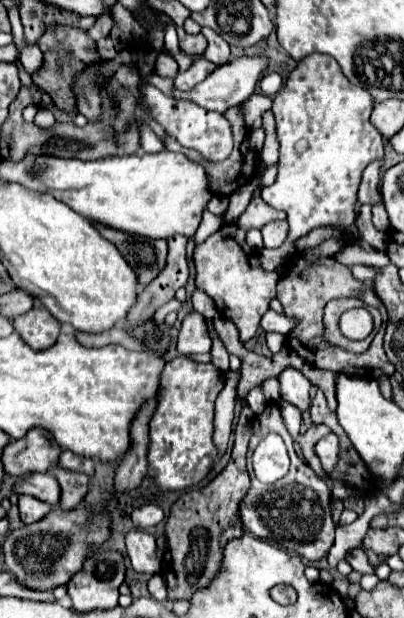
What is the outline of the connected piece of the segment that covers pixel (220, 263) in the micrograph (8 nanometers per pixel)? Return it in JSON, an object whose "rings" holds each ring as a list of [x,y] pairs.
{"rings":[[[253,197],[237,221],[211,235],[205,243],[195,245],[193,251],[195,269],[197,269],[195,275],[197,289],[205,291],[215,301],[219,313],[237,325],[241,343],[255,337],[259,329],[259,321],[263,313],[269,309],[269,301],[275,297],[275,285],[279,279],[279,271],[263,269],[259,261],[259,251],[251,249],[245,243],[245,235],[249,229],[261,229],[265,223],[273,219],[285,219],[285,213],[269,207],[261,197]]]}

